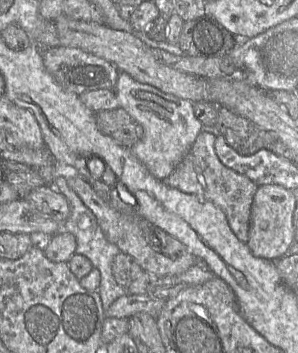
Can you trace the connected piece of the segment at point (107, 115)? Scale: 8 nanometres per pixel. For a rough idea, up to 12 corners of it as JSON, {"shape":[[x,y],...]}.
{"shape":[[120,106],[96,112],[99,130],[125,147],[143,128]]}

